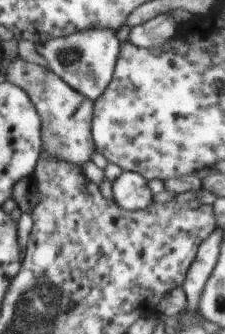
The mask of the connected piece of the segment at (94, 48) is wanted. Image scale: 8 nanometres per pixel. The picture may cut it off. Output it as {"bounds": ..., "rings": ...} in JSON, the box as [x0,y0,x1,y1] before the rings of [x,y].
{"bounds":[37,27,122,101],"rings":[[[95,27],[87,31],[72,33],[71,35],[50,39],[37,45],[37,53],[47,61],[47,66],[56,76],[62,78],[71,88],[77,89],[83,96],[97,101],[107,86],[112,82],[114,69],[121,53],[122,44],[117,39],[117,31],[110,27]]]}

